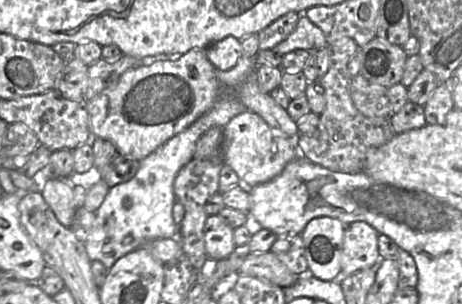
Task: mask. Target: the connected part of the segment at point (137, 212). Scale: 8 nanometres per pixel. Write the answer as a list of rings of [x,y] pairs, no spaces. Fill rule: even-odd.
[[[242,55],[236,65],[227,70],[215,70],[219,83],[232,92],[220,98],[215,105],[184,131],[173,136],[154,152],[139,161],[139,168],[129,181],[114,185],[95,211],[95,222],[84,242],[90,260],[97,260],[110,269],[122,256],[160,238],[179,241],[179,226],[173,220],[175,195],[174,180],[178,172],[193,159],[198,139],[211,127],[224,127],[233,117],[246,110],[237,96],[238,88],[256,71],[256,57]],[[130,198],[132,206],[125,208],[123,200]]]

